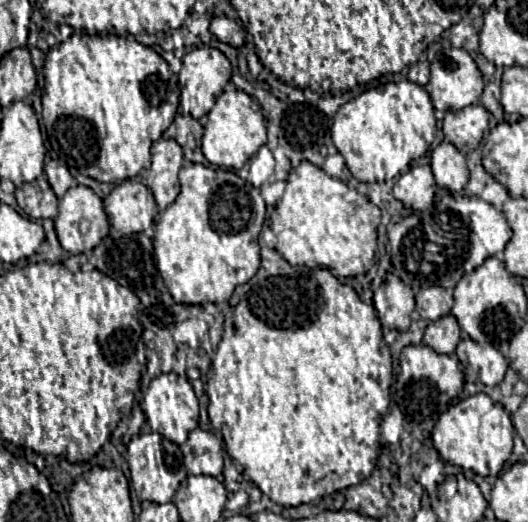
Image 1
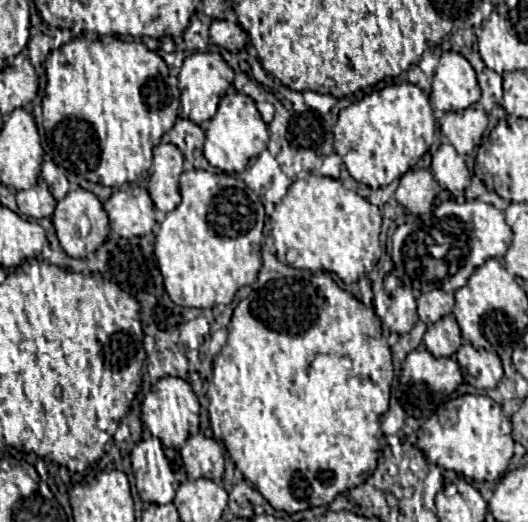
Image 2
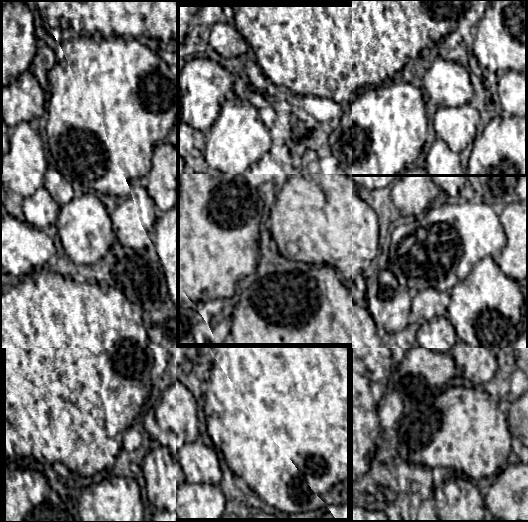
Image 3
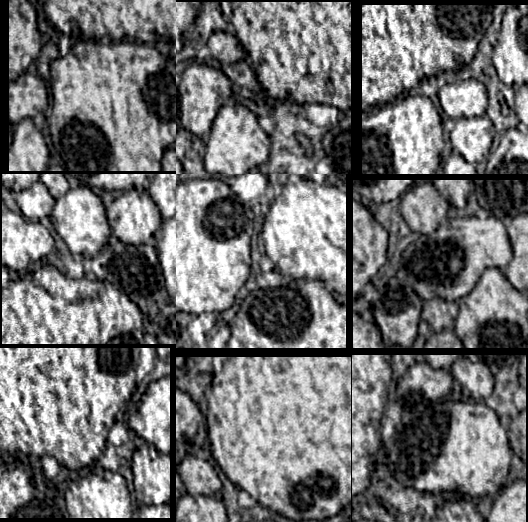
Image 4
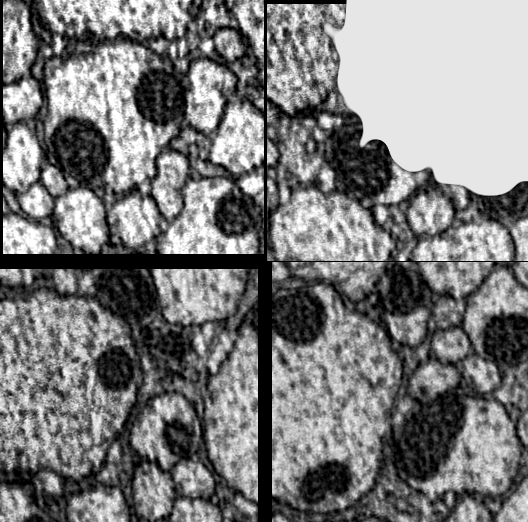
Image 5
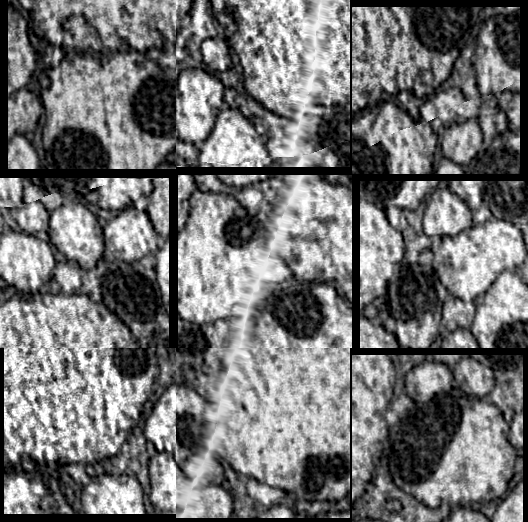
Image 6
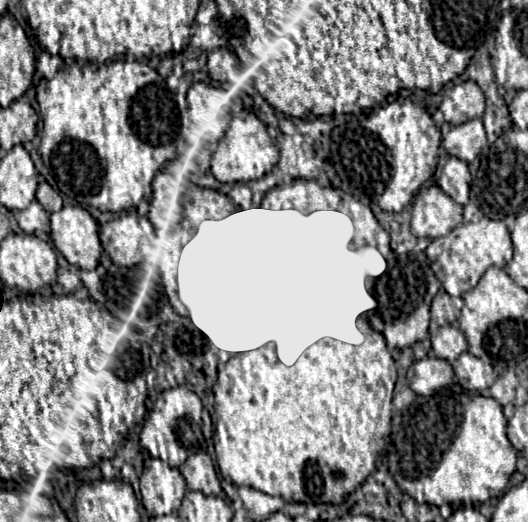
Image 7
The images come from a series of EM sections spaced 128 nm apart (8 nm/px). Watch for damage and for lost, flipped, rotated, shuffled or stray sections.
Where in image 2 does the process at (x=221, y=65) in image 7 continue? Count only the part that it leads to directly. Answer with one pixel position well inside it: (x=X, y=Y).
(x=223, y=33)

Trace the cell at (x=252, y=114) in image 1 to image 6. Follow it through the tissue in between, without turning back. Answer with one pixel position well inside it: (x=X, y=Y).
(x=235, y=151)

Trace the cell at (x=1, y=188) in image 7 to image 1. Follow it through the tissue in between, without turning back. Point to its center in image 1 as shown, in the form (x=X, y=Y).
(x=19, y=154)

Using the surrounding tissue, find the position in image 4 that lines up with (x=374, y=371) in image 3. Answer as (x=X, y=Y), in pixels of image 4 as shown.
(x=375, y=386)

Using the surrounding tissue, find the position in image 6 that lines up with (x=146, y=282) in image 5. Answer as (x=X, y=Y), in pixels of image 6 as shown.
(x=151, y=279)

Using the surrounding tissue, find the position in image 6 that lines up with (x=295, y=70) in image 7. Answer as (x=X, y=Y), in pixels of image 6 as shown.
(x=283, y=72)

